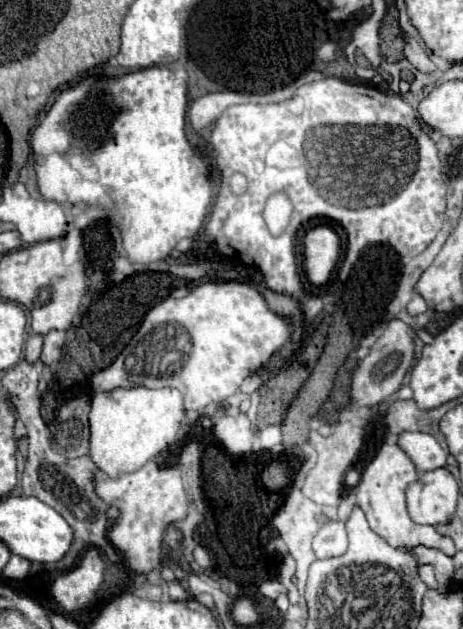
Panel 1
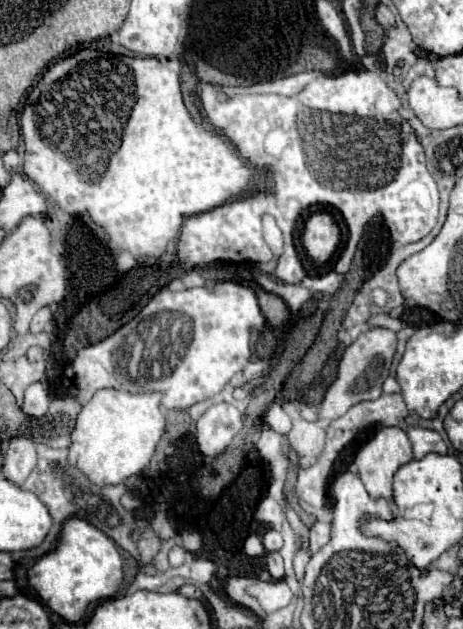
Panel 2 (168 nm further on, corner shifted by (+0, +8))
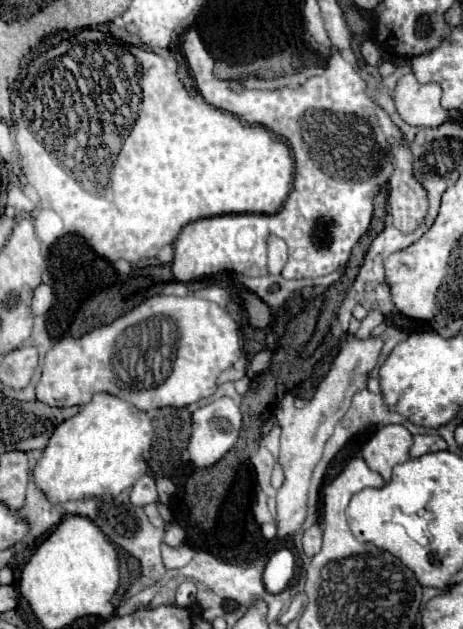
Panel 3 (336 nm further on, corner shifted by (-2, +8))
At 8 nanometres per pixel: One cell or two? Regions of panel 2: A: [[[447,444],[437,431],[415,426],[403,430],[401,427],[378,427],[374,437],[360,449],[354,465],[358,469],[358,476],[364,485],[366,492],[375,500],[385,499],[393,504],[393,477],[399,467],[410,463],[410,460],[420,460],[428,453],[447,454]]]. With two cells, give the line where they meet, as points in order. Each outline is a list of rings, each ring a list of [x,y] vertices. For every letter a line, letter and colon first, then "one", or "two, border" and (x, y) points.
A: two, border (405, 430), (411, 443), (413, 458)

